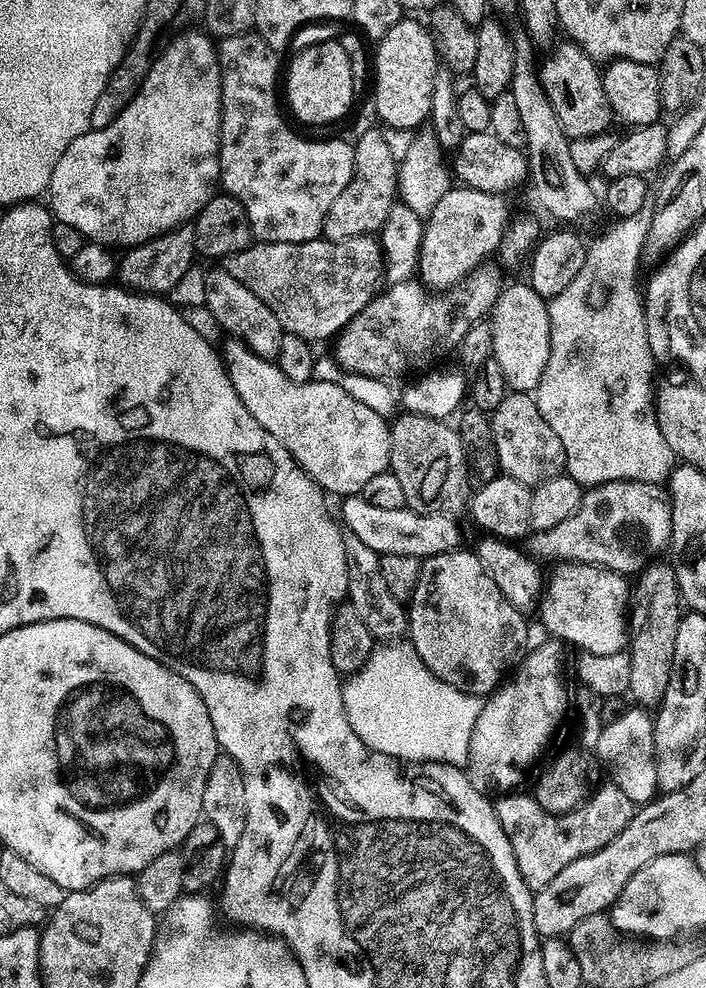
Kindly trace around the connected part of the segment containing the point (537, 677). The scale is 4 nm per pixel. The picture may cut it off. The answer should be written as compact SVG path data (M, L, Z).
M548 638L545 641L545 644L538 645L533 652L531 649L500 687L483 701L478 722L474 722L474 734L470 734L468 764L476 767L490 783L504 788L500 790L516 790L523 785L520 783L524 780L524 771L539 758L540 751L555 734L564 711L570 708L570 692L568 696L568 688L564 685L565 645L556 638Z

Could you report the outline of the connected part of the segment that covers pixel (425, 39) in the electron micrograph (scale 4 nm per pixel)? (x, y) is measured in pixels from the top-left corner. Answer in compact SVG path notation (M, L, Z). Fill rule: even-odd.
M402 18L390 26L390 30L386 30L384 37L375 45L376 112L380 115L379 123L385 129L416 130L431 117L438 57L431 31L421 21L420 24L416 20Z

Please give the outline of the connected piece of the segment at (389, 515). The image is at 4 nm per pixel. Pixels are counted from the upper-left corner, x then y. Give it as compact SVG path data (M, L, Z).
M360 494L345 497L341 504L339 515L343 527L381 556L410 554L427 558L439 552L455 552L461 547L459 526L451 515L443 512L416 512L407 506L398 510L379 509Z

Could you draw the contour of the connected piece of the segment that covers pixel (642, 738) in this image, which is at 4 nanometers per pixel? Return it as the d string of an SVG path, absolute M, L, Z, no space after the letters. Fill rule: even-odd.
M640 706L625 707L618 719L601 727L594 756L608 767L612 775L609 776L611 783L624 791L633 806L643 806L656 799L660 792L660 779L654 750L654 716L651 711Z

